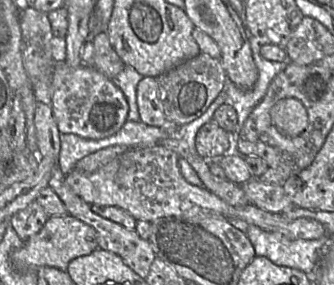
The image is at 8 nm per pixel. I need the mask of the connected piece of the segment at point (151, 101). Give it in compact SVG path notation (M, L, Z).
M144 77L137 85L137 106L142 123L155 127L166 127L168 121L159 99L157 78Z

